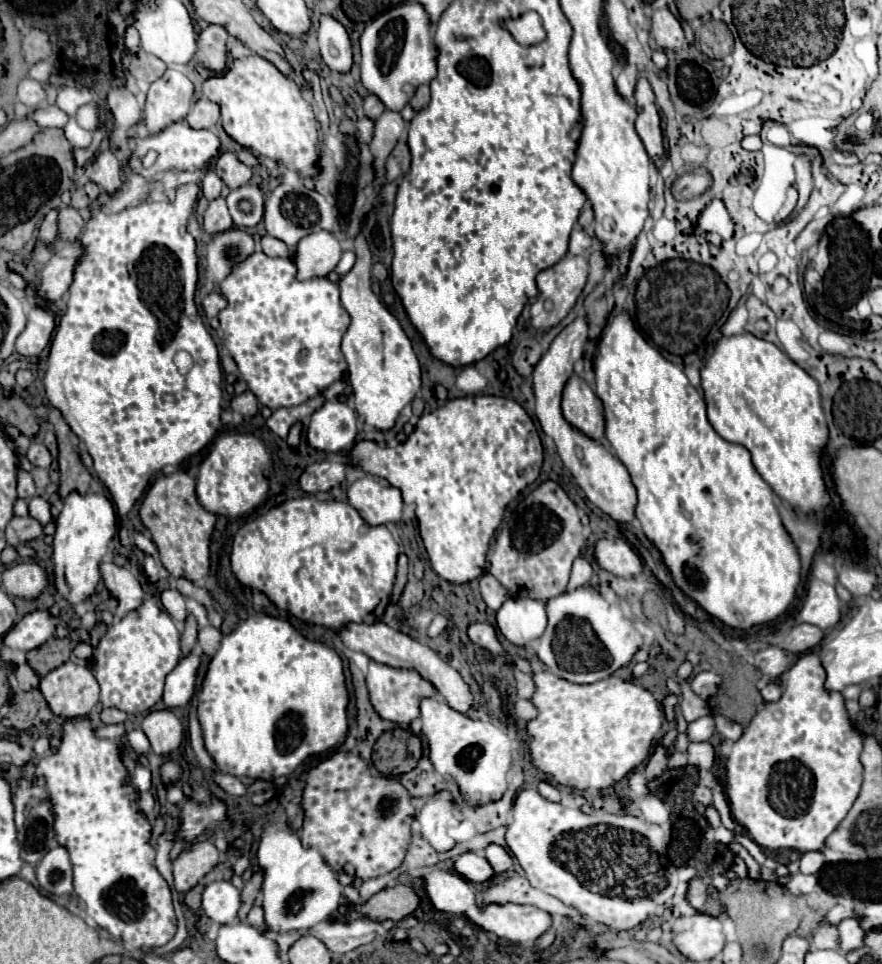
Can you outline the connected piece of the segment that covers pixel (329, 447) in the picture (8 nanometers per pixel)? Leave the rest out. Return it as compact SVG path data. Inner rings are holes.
M327 401L311 415L309 445L325 453L337 453L349 449L357 437L355 411L346 402Z

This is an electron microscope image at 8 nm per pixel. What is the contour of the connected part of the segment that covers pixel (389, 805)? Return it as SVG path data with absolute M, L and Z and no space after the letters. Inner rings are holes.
M337 749L335 753L321 759L315 767L311 767L305 775L301 809L303 829L299 833L299 839L303 847L315 847L335 873L347 873L349 877L365 881L381 877L403 863L407 847L411 843L411 823L415 817L411 795L401 785L399 777L385 777L381 773L375 773L373 765L363 761L361 755Z

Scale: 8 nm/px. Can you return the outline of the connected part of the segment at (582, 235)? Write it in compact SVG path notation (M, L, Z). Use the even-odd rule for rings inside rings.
M575 227L569 237L569 253L571 255L585 255L589 245L591 245L591 237L583 229Z

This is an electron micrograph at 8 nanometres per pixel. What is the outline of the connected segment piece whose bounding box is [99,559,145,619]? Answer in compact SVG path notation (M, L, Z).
M105 559L99 565L99 573L103 577L105 591L111 591L111 595L115 595L117 599L117 607L113 611L115 619L121 619L123 615L135 611L143 603L145 599L143 587L127 567L117 565L111 559Z

